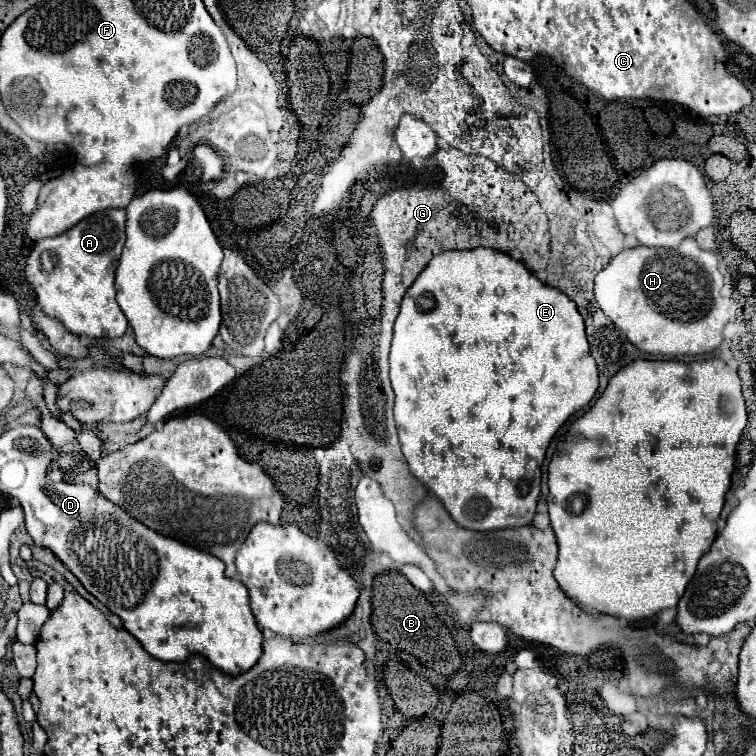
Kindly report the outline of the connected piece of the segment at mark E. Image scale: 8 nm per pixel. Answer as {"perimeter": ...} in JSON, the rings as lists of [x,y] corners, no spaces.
{"perimeter":[[[493,248],[475,250],[447,250],[431,258],[425,270],[417,276],[411,288],[405,292],[401,302],[401,312],[395,320],[393,344],[389,354],[391,384],[395,392],[395,424],[399,434],[401,450],[409,462],[411,474],[421,480],[445,506],[449,516],[463,528],[489,532],[501,528],[519,528],[531,524],[535,516],[535,506],[539,498],[541,464],[545,460],[547,446],[563,422],[585,406],[597,392],[597,366],[589,352],[589,342],[585,338],[583,316],[579,314],[575,302],[571,302],[563,292],[539,282],[523,262],[513,260]]]}

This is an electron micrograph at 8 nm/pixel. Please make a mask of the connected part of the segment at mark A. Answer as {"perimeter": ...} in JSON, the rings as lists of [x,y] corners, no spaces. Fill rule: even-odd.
{"perimeter":[[[103,210],[87,216],[71,230],[43,238],[27,258],[27,280],[39,304],[57,316],[65,328],[87,338],[119,338],[127,330],[127,318],[115,300],[115,268],[125,246],[125,210]]]}

